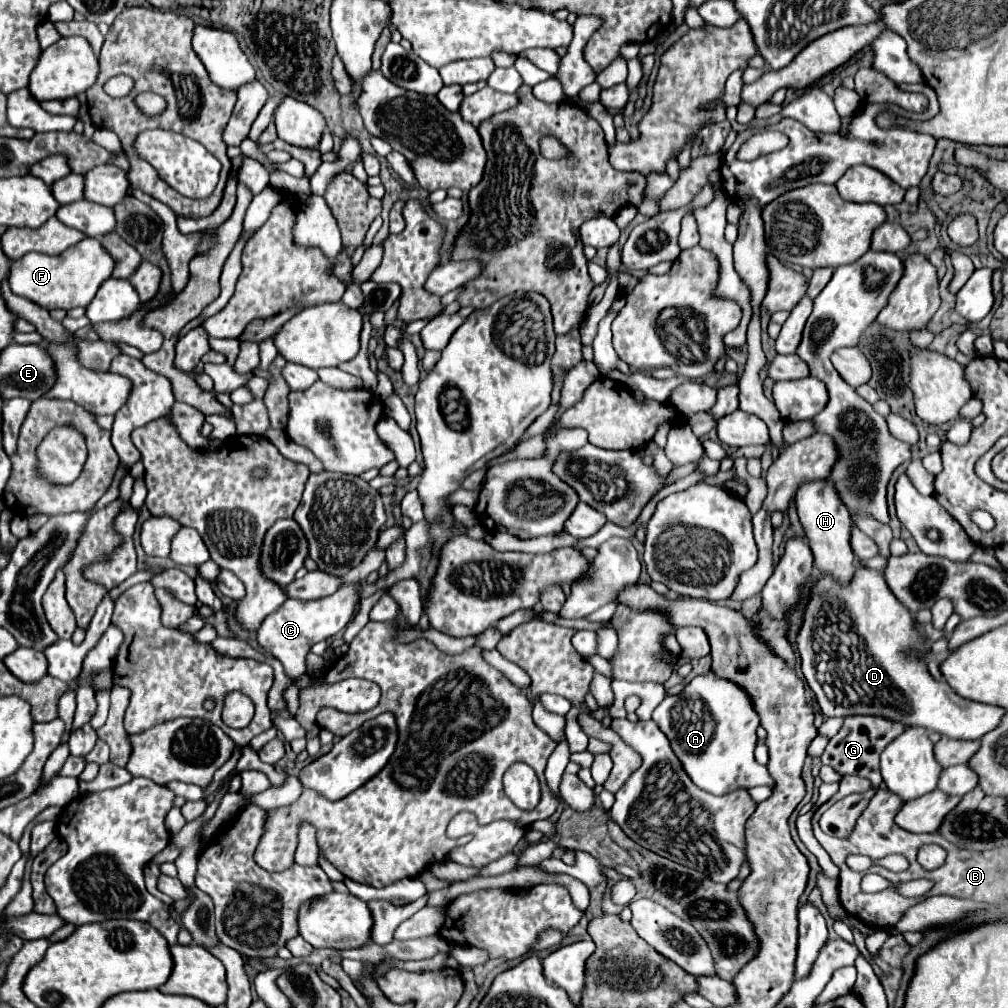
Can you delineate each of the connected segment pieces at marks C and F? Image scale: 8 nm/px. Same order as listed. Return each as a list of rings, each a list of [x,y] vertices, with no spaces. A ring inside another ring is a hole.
[[[353,582],[353,584],[341,586],[331,596],[309,600],[309,602],[289,598],[287,602],[283,602],[283,606],[279,606],[273,614],[269,614],[263,620],[263,624],[257,632],[257,640],[259,640],[261,648],[269,650],[277,660],[281,660],[281,664],[285,666],[285,674],[289,678],[295,680],[295,678],[303,676],[307,670],[305,658],[309,654],[309,648],[319,640],[329,640],[331,636],[341,632],[351,622],[353,612],[361,602],[359,586],[361,586],[361,582]]]
[[[85,236],[81,242],[67,248],[59,256],[29,252],[23,258],[15,260],[11,264],[9,284],[15,294],[29,298],[31,302],[37,302],[47,310],[55,310],[55,308],[71,310],[77,306],[87,306],[95,298],[99,286],[111,276],[113,266],[115,266],[113,258],[101,248],[99,240]]]

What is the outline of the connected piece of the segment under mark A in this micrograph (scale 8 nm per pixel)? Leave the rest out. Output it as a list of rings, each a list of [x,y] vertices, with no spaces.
[[[711,672],[695,676],[681,694],[667,696],[661,706],[655,708],[653,720],[669,738],[675,756],[697,788],[723,796],[745,786],[771,786],[767,768],[753,758],[759,716],[755,716],[751,700],[739,686],[715,678]]]

